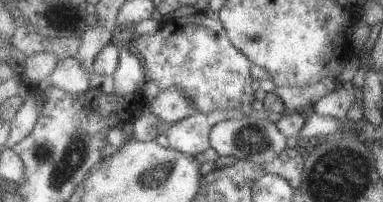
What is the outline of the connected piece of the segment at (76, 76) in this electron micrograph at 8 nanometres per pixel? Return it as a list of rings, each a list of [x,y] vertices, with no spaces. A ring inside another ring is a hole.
[[[73,56],[67,59],[61,59],[53,74],[45,81],[46,85],[56,86],[70,93],[77,94],[86,92],[90,89],[89,76],[91,72],[87,72],[83,68],[79,58]]]

